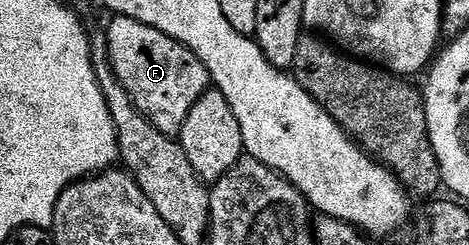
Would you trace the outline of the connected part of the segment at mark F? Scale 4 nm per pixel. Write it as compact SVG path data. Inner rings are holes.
M117 16L112 20L107 45L108 63L113 67L115 76L131 96L135 108L152 126L170 136L180 135L187 112L191 112L191 108L195 108L195 100L210 89L211 79L207 68L195 52L171 40L171 36L134 18Z

